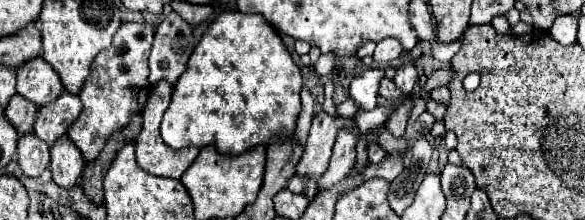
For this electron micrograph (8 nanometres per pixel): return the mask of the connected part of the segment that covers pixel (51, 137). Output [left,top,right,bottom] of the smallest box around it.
[35,93,81,147]

